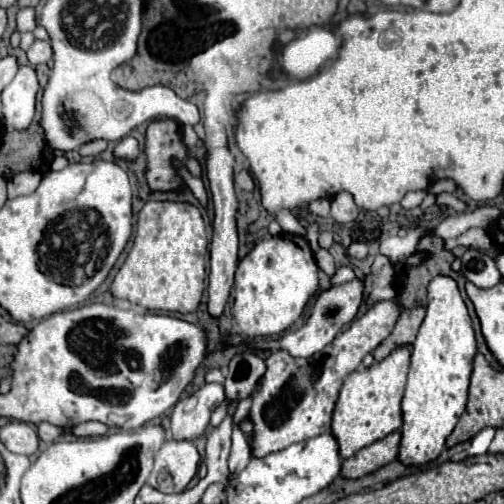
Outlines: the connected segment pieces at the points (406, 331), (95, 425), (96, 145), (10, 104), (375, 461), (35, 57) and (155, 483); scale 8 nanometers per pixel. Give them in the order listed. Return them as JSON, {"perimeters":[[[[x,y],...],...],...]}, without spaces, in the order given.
{"perimeters":[[[[414,307],[408,311],[402,311],[402,315],[398,317],[398,323],[394,327],[394,331],[378,345],[378,349],[372,353],[376,361],[382,361],[384,357],[388,357],[396,347],[410,347],[414,343],[414,335],[418,333],[418,327],[422,325],[424,319],[424,309],[422,307]]],[[[86,421],[72,429],[72,435],[76,435],[76,437],[102,437],[106,433],[108,433],[108,427],[98,421]]],[[[102,139],[100,141],[90,141],[90,143],[86,143],[78,149],[80,157],[98,157],[104,151],[106,151],[106,141],[102,141]]],[[[22,65],[12,83],[2,91],[4,121],[16,129],[26,129],[34,117],[38,77],[34,67]]],[[[394,431],[388,437],[360,449],[354,457],[342,463],[340,475],[344,479],[360,479],[364,475],[378,471],[380,467],[392,463],[398,457],[398,443],[400,443],[400,431]]],[[[34,41],[32,47],[28,49],[28,61],[32,65],[38,65],[38,63],[48,63],[52,59],[52,47],[48,41]]],[[[170,439],[156,453],[148,485],[162,493],[180,493],[196,477],[198,463],[200,453],[194,441]]]]}

